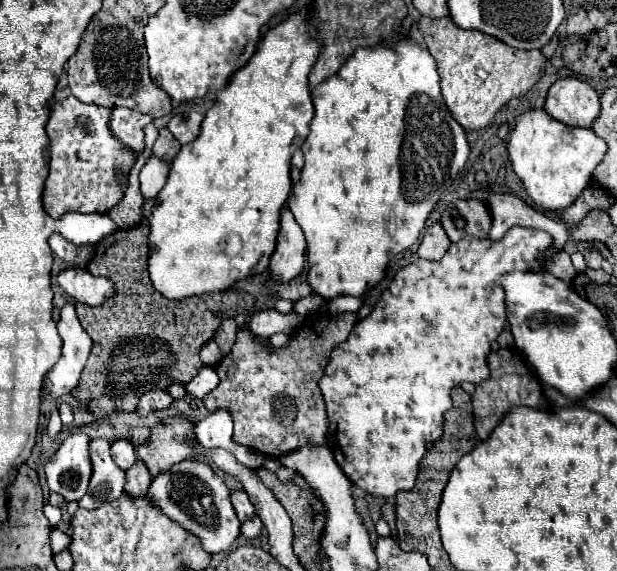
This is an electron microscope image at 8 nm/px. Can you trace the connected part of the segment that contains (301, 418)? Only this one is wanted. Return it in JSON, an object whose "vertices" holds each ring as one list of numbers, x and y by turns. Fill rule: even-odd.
{"vertices":[[356,314,322,316,320,322,328,324,332,332,312,332,310,326,302,326,292,334,284,348,266,348,256,342,250,330,240,330,230,354,214,366,220,376,220,384,208,396,202,398,208,412,226,410,234,420,232,440,250,450,264,454,266,458,282,458,304,444,324,444,328,432,326,406,318,380,324,374,330,352,348,338,356,324]]}

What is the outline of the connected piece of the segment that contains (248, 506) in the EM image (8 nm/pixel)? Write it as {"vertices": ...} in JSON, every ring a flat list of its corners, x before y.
{"vertices":[[232,490,230,492,230,500,232,500,232,506,234,506,240,522,244,522,244,520,254,516,254,506,248,500,248,494,244,490]]}

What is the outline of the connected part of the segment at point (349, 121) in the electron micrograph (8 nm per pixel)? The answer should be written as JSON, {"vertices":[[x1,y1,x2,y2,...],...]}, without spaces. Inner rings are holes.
{"vertices":[[410,36,400,40,396,46,380,46,380,48,360,48,356,50,344,68,336,72,336,76,330,76,324,80,324,84,316,86,312,92,312,102,314,102,314,118,310,122,310,134,306,136,302,144,304,152,304,168,300,180,292,188,292,196,288,200,288,208,292,208,292,214,296,222,302,226,306,242,308,242,308,278,306,282,310,284,312,292,322,296,324,300,332,300,342,294,350,296,366,296,386,274,388,262,398,254,408,250,412,244,418,242,420,232,426,226,426,220,430,212,436,208,438,200,442,194,454,184,458,172,464,168,468,156,470,156,470,144,466,130,452,118,450,110,446,108,442,94,440,94,440,76,436,72,436,60,430,56,428,50,416,46]]}

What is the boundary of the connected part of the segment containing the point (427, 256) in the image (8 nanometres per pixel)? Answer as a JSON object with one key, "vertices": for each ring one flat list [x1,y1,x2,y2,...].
{"vertices":[[432,224,424,230,422,242,418,246,418,256,424,260,442,260,450,246,450,240,440,224]]}

